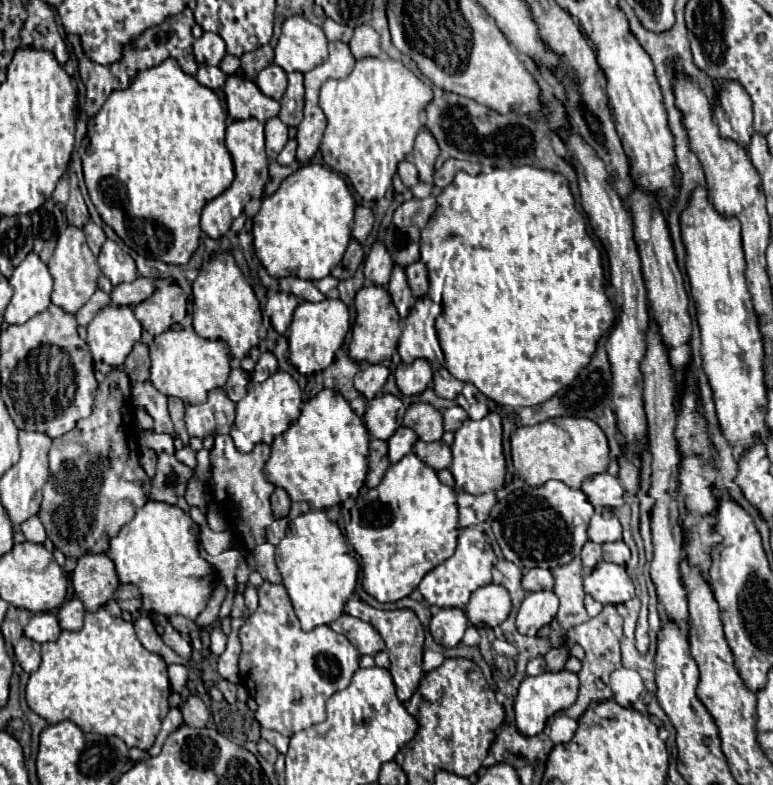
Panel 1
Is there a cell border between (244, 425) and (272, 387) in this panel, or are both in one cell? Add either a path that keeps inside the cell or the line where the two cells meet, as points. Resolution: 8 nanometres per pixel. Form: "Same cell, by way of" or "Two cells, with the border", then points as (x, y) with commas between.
Same cell, by way of (258, 407)

